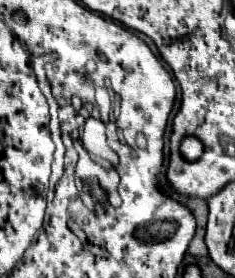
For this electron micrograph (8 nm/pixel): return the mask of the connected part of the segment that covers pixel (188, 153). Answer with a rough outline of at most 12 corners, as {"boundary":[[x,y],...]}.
{"boundary":[[193,136],[181,142],[185,158],[199,158],[203,144]]}

